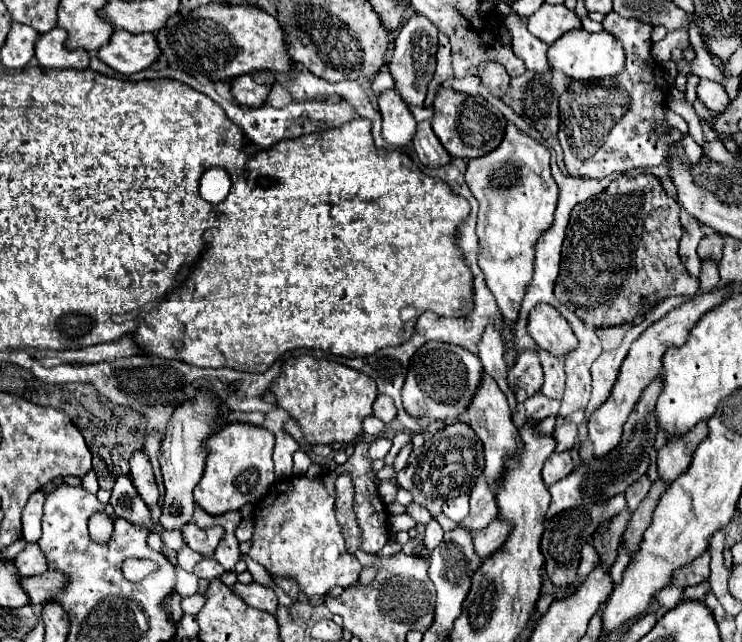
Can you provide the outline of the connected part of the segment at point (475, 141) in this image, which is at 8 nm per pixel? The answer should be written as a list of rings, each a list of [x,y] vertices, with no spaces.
[[[439,87],[435,101],[433,101],[433,111],[435,111],[435,115],[431,119],[433,131],[435,131],[437,139],[441,141],[441,145],[453,157],[463,157],[463,159],[481,157],[481,155],[493,151],[505,135],[505,125],[507,125],[505,117],[501,115],[501,111],[497,107],[487,103],[479,95],[465,95],[455,89]]]

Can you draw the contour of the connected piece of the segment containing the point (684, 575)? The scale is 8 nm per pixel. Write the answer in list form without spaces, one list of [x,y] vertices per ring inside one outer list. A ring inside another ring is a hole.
[[[709,549],[695,561],[691,561],[687,567],[681,567],[679,571],[675,571],[675,579],[671,579],[671,585],[677,587],[687,587],[687,585],[699,585],[703,581],[709,579]]]

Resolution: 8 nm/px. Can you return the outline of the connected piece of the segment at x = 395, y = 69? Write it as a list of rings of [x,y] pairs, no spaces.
[[[415,13],[409,21],[401,27],[401,33],[395,39],[395,51],[389,61],[389,71],[395,79],[395,89],[409,105],[423,105],[427,83],[435,73],[435,53],[437,53],[437,27],[423,15]]]

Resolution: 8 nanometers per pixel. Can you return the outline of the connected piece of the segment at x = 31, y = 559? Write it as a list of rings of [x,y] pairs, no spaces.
[[[29,543],[25,547],[25,551],[21,551],[15,557],[15,565],[19,569],[19,575],[23,577],[31,577],[31,575],[41,575],[47,571],[47,561],[43,551],[39,551],[37,543]]]

